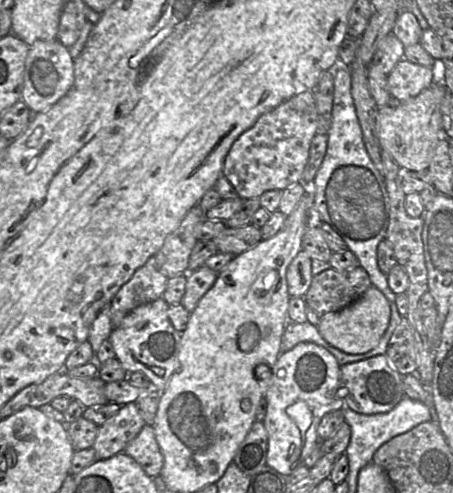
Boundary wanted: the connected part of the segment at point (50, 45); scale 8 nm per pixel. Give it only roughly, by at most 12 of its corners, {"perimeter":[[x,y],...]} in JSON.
{"perimeter":[[57,39],[25,61],[22,100],[33,115],[72,88],[74,59]]}

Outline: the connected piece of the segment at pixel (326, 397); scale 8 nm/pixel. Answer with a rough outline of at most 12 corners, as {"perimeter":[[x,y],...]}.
{"perimeter":[[301,342],[273,366],[266,465],[289,475],[345,407],[340,365]]}

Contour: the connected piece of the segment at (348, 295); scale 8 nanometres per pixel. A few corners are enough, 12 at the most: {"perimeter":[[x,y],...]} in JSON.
{"perimeter":[[359,265],[312,277],[304,301],[319,316],[356,301],[370,286]]}

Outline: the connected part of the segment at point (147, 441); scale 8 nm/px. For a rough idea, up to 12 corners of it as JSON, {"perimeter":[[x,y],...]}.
{"perimeter":[[145,424],[123,452],[150,477],[164,457],[152,426]]}

